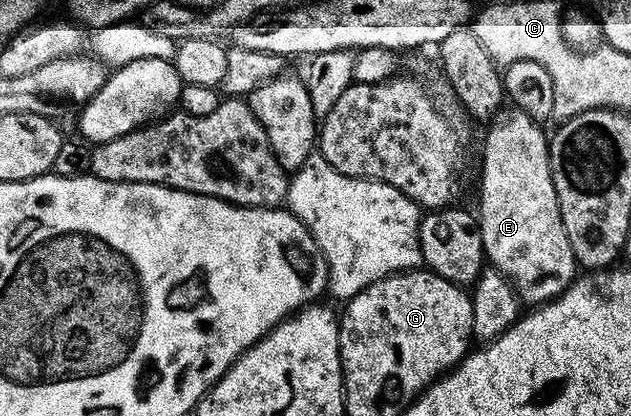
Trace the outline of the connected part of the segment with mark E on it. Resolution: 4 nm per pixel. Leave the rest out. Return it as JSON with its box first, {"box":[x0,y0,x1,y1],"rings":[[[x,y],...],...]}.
{"box":[478,110,578,293],"rings":[[[509,110],[497,117],[484,139],[478,230],[487,262],[522,293],[538,290],[563,271],[577,270],[578,264],[560,223],[560,205],[548,170],[549,140],[527,110]]]}

